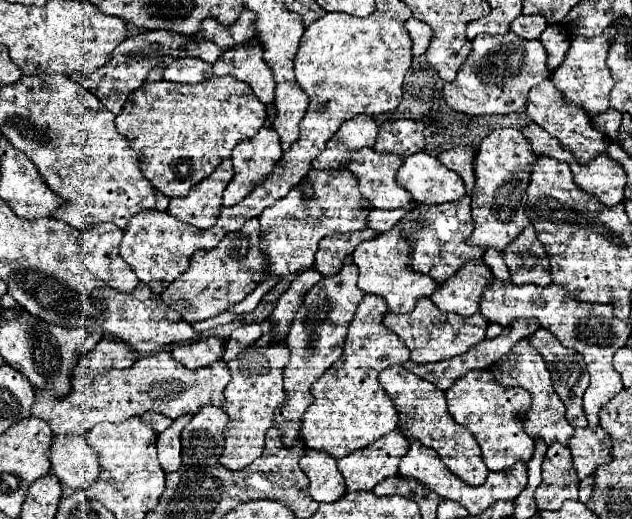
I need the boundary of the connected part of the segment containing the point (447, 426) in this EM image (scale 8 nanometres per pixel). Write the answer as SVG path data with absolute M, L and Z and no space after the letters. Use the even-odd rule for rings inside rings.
M388 367L388 369L384 369L380 373L378 381L384 387L384 391L390 395L390 399L394 401L396 409L404 415L402 421L406 423L406 435L410 439L418 439L422 445L434 449L440 455L440 459L444 461L444 465L448 465L448 469L456 477L460 477L464 483L482 485L486 481L488 467L482 461L480 447L478 447L476 439L468 433L468 429L460 427L452 419L452 415L448 413L444 391L436 389L436 385L416 377L414 373L406 371L404 367Z

